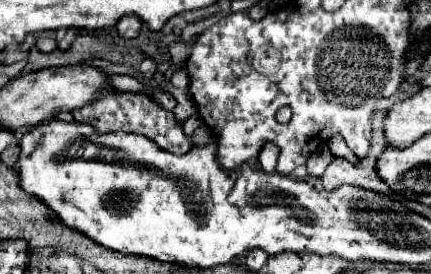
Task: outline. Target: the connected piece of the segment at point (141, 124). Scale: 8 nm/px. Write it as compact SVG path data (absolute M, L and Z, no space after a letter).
M116 91L116 93L104 93L96 101L84 105L82 109L76 109L72 115L74 115L74 121L90 123L90 125L98 127L100 133L110 133L110 131L140 133L140 135L146 135L152 141L156 141L162 149L178 153L178 155L186 153L186 149L190 149L190 139L184 133L182 123L176 121L174 113L166 111L164 107L160 107L158 103L154 103L144 93L120 93L120 91Z

